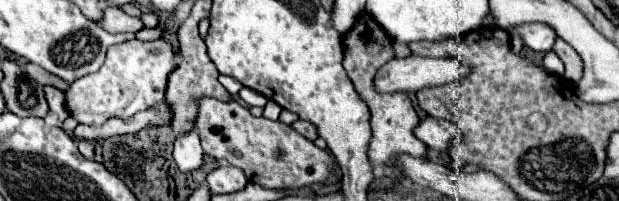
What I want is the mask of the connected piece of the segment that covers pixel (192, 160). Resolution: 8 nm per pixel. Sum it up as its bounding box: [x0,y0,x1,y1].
[174,131,204,173]

